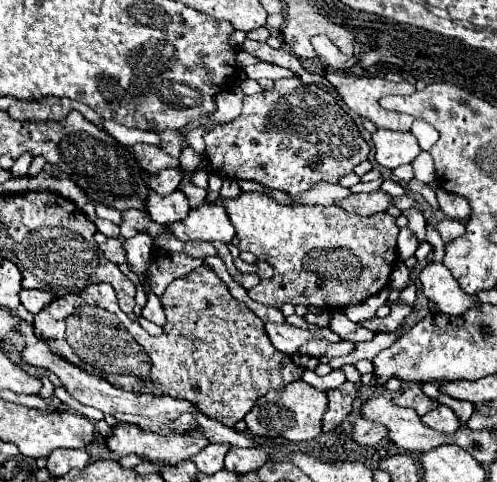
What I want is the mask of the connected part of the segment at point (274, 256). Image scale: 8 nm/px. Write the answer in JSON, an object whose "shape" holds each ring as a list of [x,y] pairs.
{"shape":[[[241,193],[237,199],[219,199],[225,207],[237,237],[239,251],[251,251],[257,259],[271,263],[273,277],[261,279],[261,283],[249,289],[249,297],[269,307],[281,307],[283,303],[305,305],[317,309],[341,309],[347,305],[359,305],[367,297],[377,295],[389,285],[389,275],[397,263],[397,235],[399,227],[389,213],[377,213],[371,217],[351,215],[341,207],[299,205],[283,207],[265,193]]]}

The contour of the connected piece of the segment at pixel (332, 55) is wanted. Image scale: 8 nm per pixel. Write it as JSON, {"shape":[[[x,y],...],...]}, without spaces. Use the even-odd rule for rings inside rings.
{"shape":[[[313,37],[313,47],[315,47],[315,53],[335,71],[345,71],[349,67],[353,67],[357,63],[355,57],[347,57],[343,55],[333,43],[331,39],[327,37]]]}

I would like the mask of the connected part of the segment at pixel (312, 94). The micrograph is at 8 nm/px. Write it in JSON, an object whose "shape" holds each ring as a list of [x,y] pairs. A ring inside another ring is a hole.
{"shape":[[[279,79],[271,91],[243,99],[243,113],[231,123],[217,125],[205,133],[209,169],[219,171],[229,179],[251,179],[267,187],[281,189],[289,195],[299,195],[319,181],[339,183],[341,177],[351,175],[353,169],[367,161],[371,147],[361,137],[355,121],[339,107],[331,93],[321,91],[317,85],[305,85],[301,79]]]}

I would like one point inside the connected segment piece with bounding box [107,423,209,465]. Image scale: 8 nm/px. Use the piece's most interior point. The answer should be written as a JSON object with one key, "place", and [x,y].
{"place":[126,439]}

